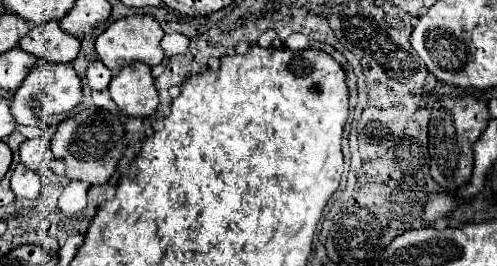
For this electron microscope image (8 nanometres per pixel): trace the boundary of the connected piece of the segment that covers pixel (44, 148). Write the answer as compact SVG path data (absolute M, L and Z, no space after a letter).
M40 136L40 138L32 138L32 140L26 140L20 144L20 158L22 158L22 164L30 170L38 170L38 166L46 160L52 158L50 154L50 140L46 136Z

